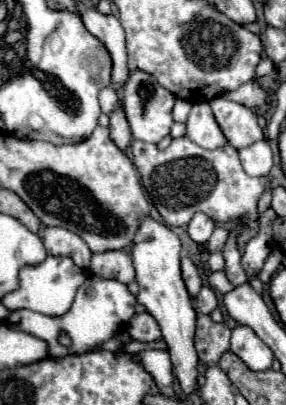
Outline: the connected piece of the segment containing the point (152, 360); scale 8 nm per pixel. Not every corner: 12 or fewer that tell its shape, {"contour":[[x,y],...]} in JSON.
{"contour":[[140,351],[134,355],[158,387],[174,381],[168,351]]}

